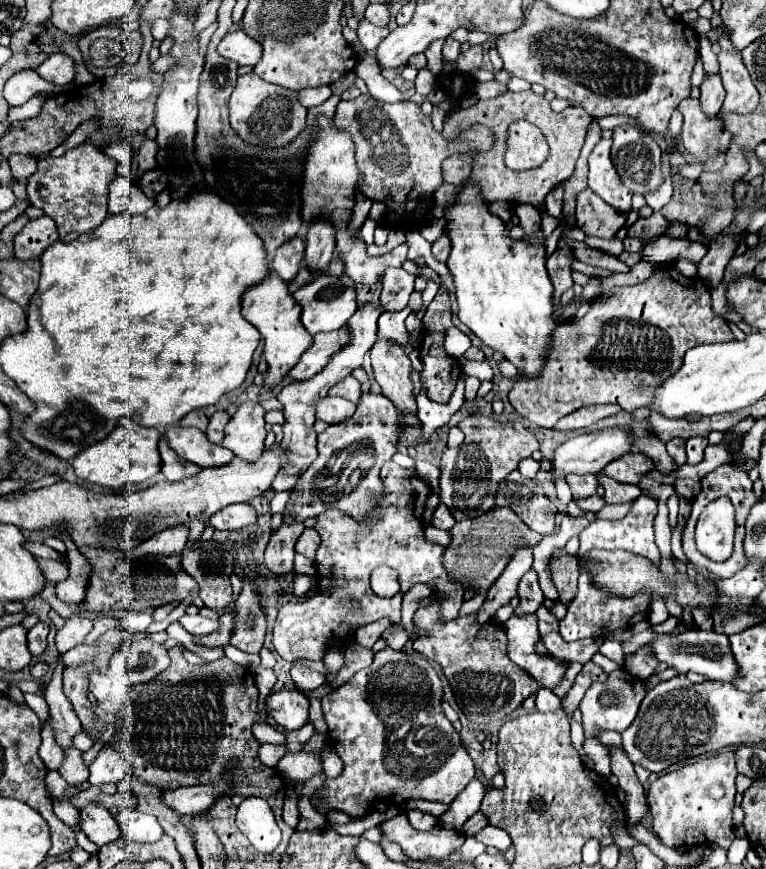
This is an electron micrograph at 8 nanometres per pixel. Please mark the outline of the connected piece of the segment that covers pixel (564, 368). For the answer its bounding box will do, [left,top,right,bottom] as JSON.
[510,272,734,428]

